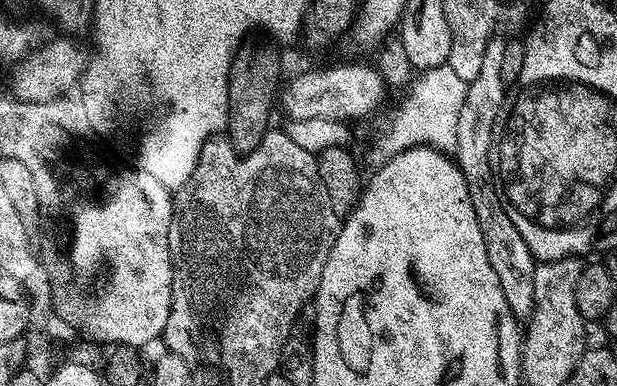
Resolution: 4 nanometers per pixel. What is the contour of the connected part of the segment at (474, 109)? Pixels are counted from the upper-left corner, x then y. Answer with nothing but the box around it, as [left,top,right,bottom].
[454,36,538,323]

